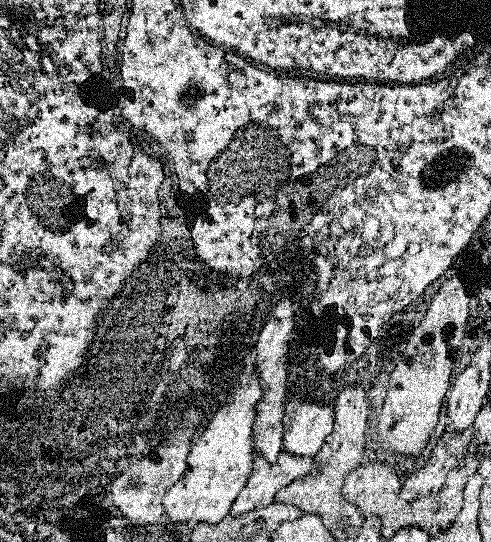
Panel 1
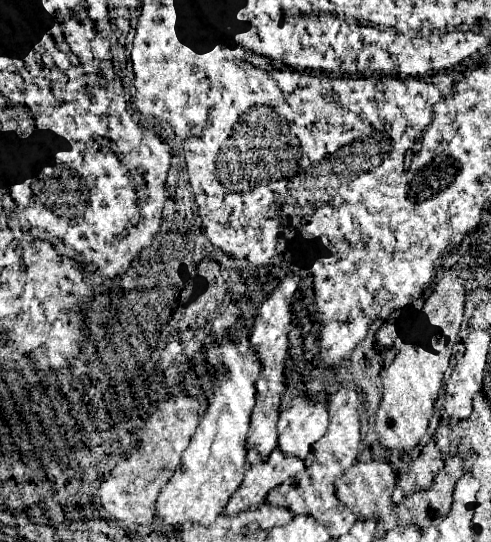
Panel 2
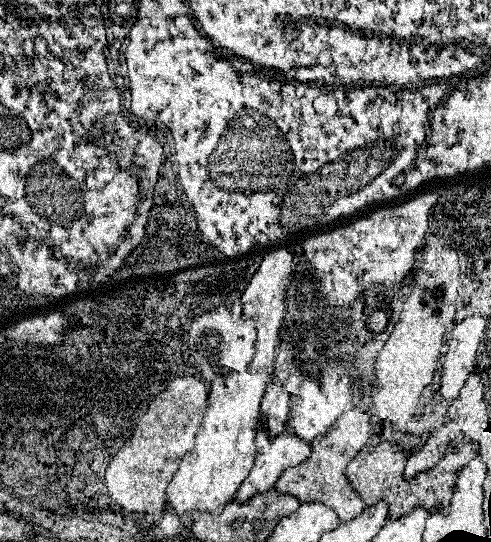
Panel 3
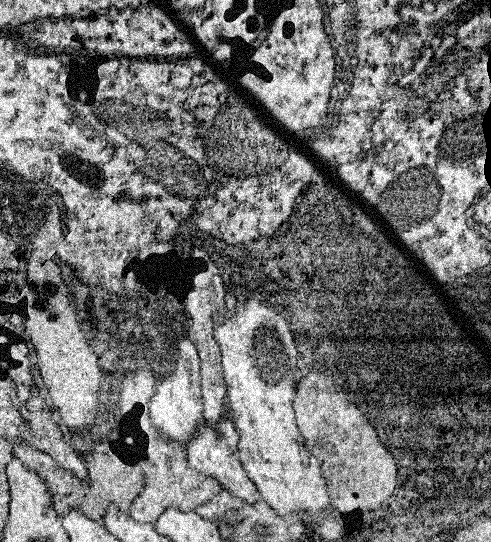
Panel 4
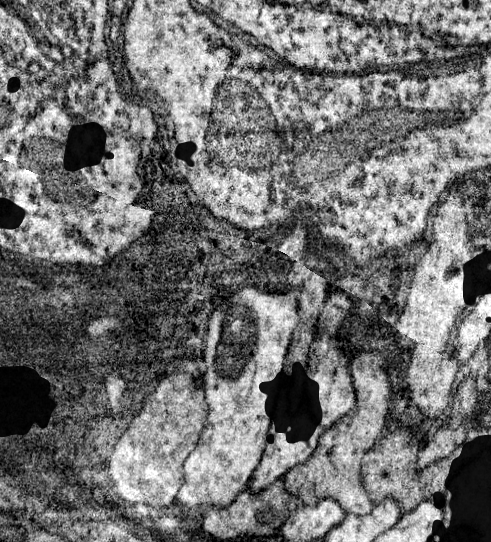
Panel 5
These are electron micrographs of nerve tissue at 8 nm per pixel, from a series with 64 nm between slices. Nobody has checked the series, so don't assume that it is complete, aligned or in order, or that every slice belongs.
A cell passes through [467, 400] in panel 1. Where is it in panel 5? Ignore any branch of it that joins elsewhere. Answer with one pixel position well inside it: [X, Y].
[476, 329]

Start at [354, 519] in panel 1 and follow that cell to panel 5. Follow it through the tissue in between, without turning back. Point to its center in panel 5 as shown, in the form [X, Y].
[335, 471]

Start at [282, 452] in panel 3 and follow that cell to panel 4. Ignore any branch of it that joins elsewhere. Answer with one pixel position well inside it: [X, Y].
[213, 451]

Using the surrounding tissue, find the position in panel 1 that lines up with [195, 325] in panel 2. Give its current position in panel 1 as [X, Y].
[205, 317]

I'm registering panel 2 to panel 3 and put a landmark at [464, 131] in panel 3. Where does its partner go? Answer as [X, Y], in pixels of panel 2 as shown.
[468, 116]

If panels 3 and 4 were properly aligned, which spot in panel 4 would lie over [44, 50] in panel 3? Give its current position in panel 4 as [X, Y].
[419, 66]

